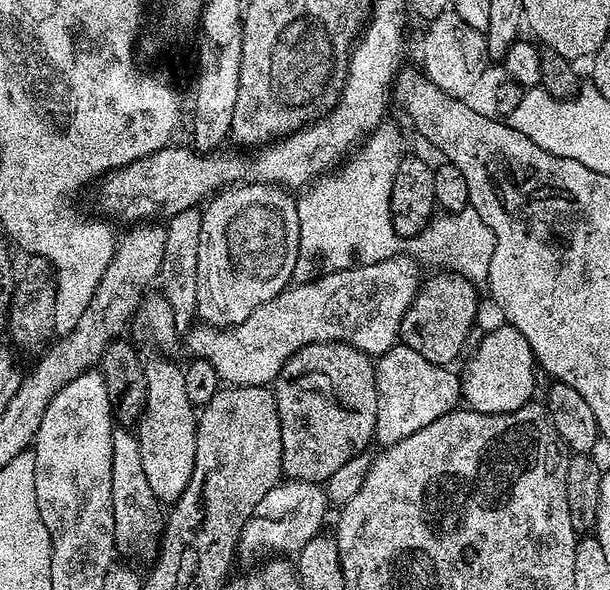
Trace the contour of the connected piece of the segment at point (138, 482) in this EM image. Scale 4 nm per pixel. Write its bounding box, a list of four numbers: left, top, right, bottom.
[107,432,159,552]

